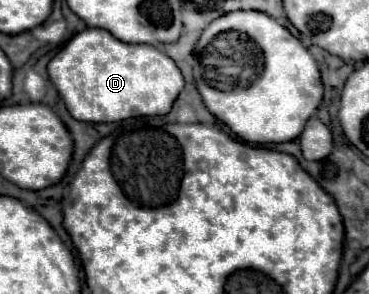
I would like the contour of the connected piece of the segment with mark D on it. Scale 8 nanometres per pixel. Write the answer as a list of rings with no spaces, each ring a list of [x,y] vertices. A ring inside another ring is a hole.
[[[87,28],[75,34],[47,66],[69,114],[83,122],[119,122],[135,116],[163,116],[185,86],[177,64],[149,44],[125,44],[111,32]]]

